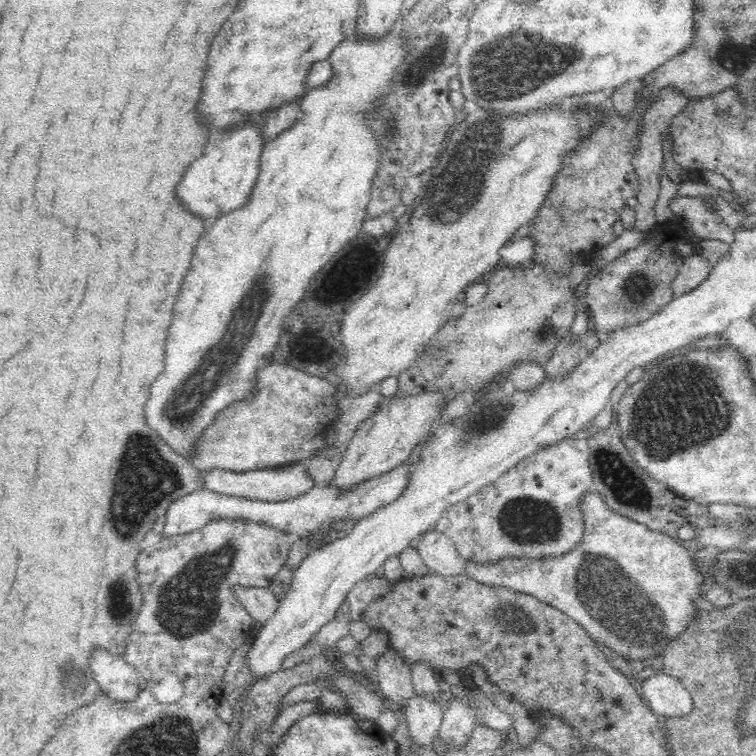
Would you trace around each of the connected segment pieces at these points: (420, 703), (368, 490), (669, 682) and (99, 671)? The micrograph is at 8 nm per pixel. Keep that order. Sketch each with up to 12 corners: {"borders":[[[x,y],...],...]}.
{"borders":[[[414,695],[406,709],[411,742],[432,748],[445,708]],[[428,434],[390,472],[349,491],[314,486],[264,502],[196,490],[168,506],[162,537],[237,518],[308,539],[404,492]],[[662,671],[642,683],[641,697],[661,718],[690,714],[694,701]],[[96,648],[89,660],[102,694],[136,700],[139,672],[122,655]]]}

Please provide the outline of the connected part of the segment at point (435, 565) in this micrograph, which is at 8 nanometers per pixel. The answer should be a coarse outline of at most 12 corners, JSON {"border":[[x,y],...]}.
{"border":[[435,528],[417,552],[439,576],[466,574],[451,538]]}

